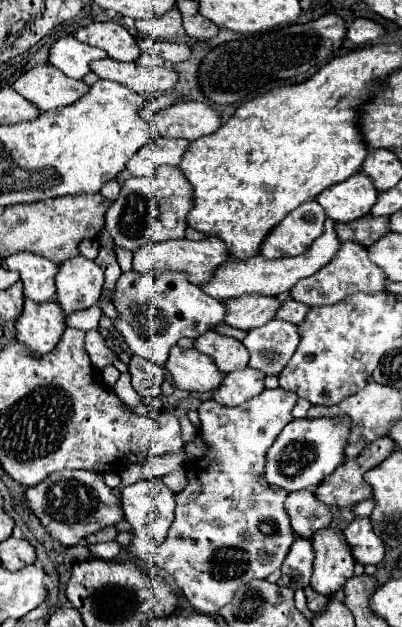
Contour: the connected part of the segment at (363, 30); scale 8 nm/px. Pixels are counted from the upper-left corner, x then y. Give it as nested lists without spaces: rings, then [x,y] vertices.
[[[358,17],[350,23],[346,37],[356,45],[366,45],[366,43],[372,43],[372,41],[378,41],[378,39],[386,37],[386,29],[372,19]]]

